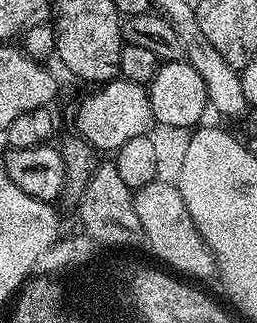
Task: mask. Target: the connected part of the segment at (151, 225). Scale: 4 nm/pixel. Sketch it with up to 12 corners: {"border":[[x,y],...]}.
{"border":[[180,189],[132,191],[144,245],[190,279],[218,273]]}

